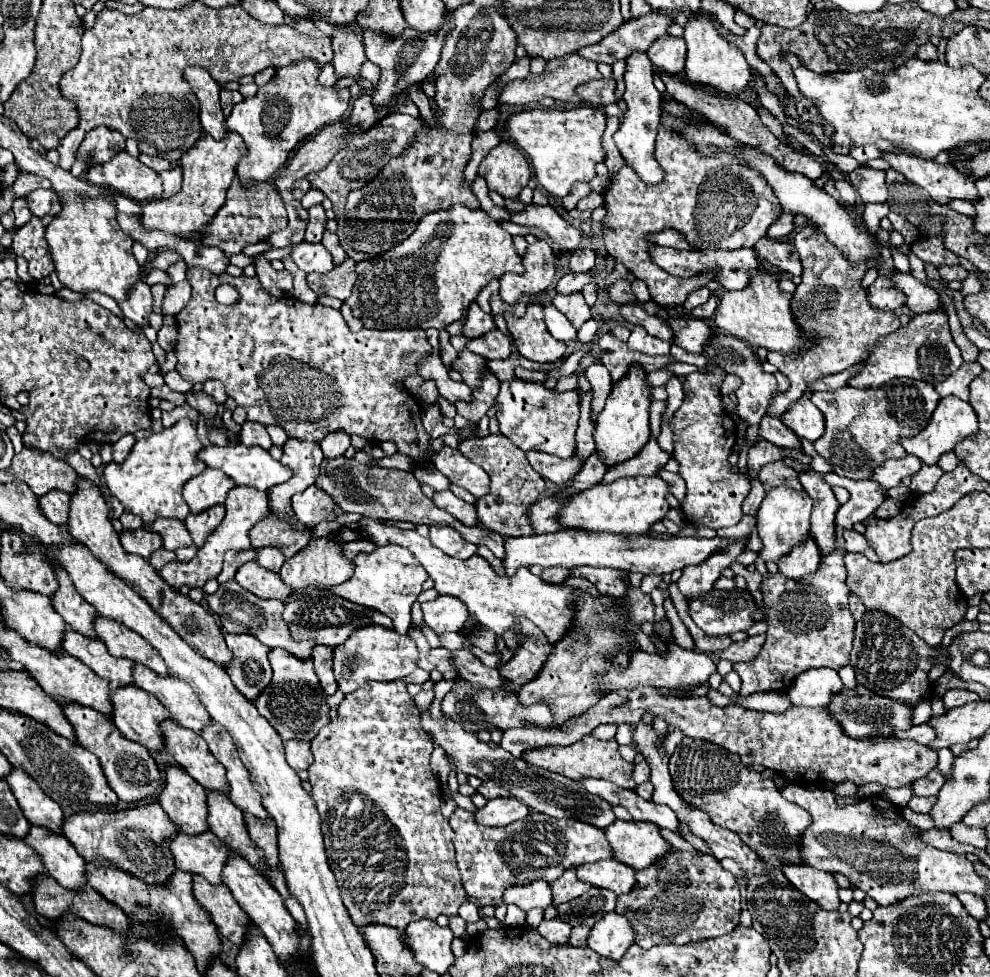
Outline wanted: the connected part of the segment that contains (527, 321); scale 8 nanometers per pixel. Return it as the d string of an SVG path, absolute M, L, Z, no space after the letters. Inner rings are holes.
M530 302L522 318L514 318L510 312L504 314L508 330L516 340L518 352L534 362L558 362L564 358L566 344L554 340L544 324L544 306Z

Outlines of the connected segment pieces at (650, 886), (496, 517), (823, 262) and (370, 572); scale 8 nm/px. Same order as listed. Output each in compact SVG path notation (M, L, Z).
M676 850L674 854L670 852L668 856L660 858L660 862L654 862L652 866L648 866L646 870L636 872L636 886L628 894L618 896L616 912L624 914L630 920L630 924L636 930L636 944L640 944L642 948L652 948L654 944L690 944L690 942L700 942L700 940L706 940L706 938L716 938L716 936L722 936L722 934L728 934L728 932L734 930L734 926L738 924L738 918L740 918L740 890L734 882L734 876L730 872L726 872L714 856L710 856L710 854L690 854L690 852L684 852L684 850Z
M490 434L486 438L470 436L462 440L458 448L468 460L484 468L486 474L490 476L490 492L476 502L478 516L484 528L498 532L506 538L522 536L522 534L532 536L532 524L528 524L528 508L542 496L544 478L536 470L532 470L532 466L526 460L526 454L502 434L498 436Z
M814 226L798 230L794 236L794 244L800 254L804 274L802 284L792 296L792 312L798 326L802 326L804 330L814 330L822 336L822 342L812 346L804 356L768 352L768 362L774 364L790 380L790 388L782 394L776 394L772 398L772 404L768 406L766 414L776 418L780 418L808 390L808 384L812 380L842 372L844 368L866 360L870 356L870 348L878 342L880 336L886 336L900 328L900 320L892 312L870 308L866 290L860 286L868 264L850 266L842 252L838 252L838 248L834 248Z
M396 544L380 546L370 554L358 554L354 558L354 564L356 568L354 568L352 578L340 586L334 586L332 592L350 602L384 612L386 616L392 618L398 634L408 634L410 606L416 602L418 594L422 592L422 584L428 580L426 570L412 558L408 548L396 546Z

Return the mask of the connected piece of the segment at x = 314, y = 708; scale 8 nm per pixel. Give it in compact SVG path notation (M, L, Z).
M272 648L268 658L274 670L274 678L262 692L262 696L256 700L256 708L274 726L282 740L296 738L310 742L318 734L318 730L328 724L326 698L318 684L318 676L314 674L312 662L302 662L280 648Z

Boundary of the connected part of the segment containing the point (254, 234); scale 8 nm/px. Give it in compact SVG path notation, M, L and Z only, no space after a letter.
M234 178L232 188L228 188L224 206L202 234L202 244L218 246L226 256L232 256L232 254L240 254L250 244L258 244L266 240L272 232L286 228L286 224L288 218L286 218L284 202L280 200L280 194L276 192L276 188L272 188L272 184L256 184L254 188L252 186L242 188L238 178Z

